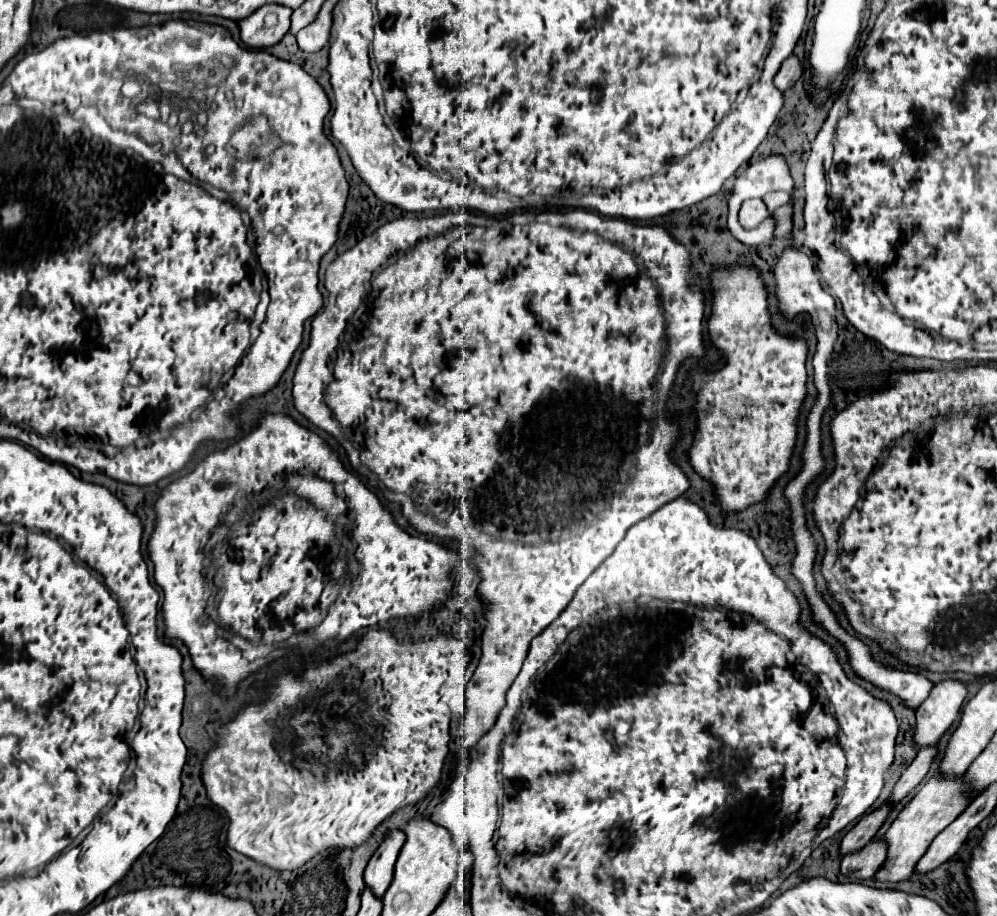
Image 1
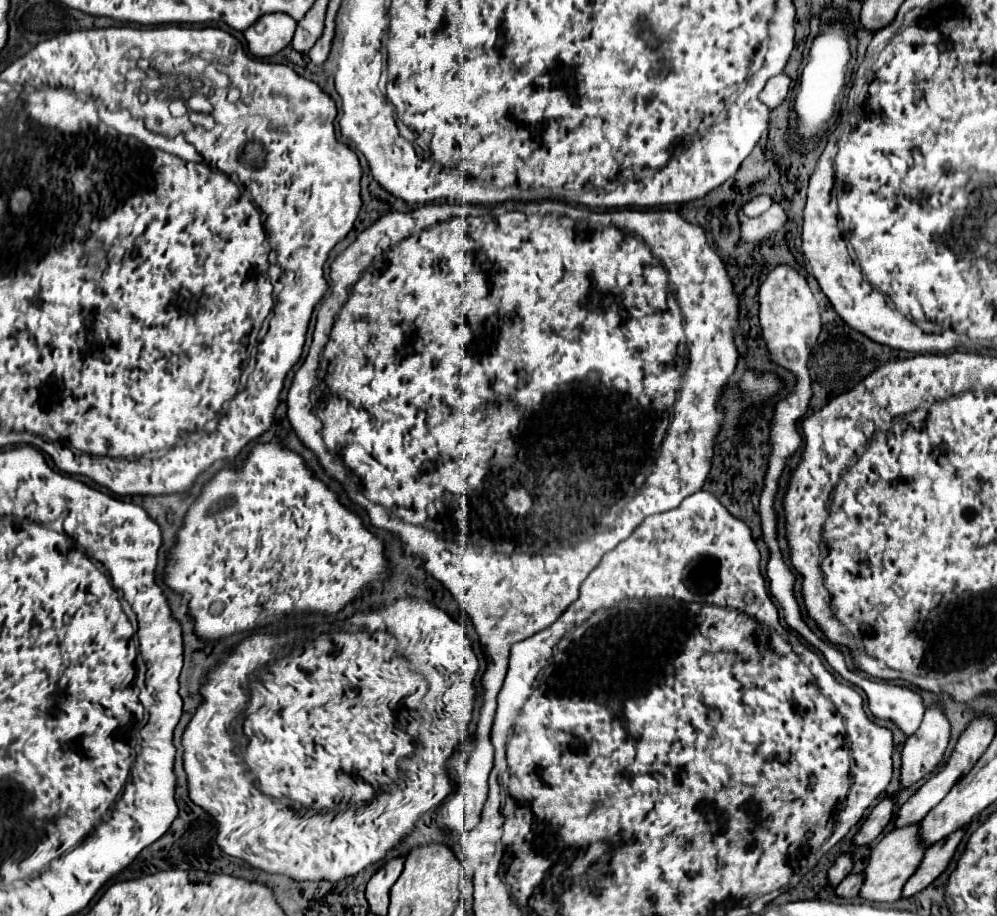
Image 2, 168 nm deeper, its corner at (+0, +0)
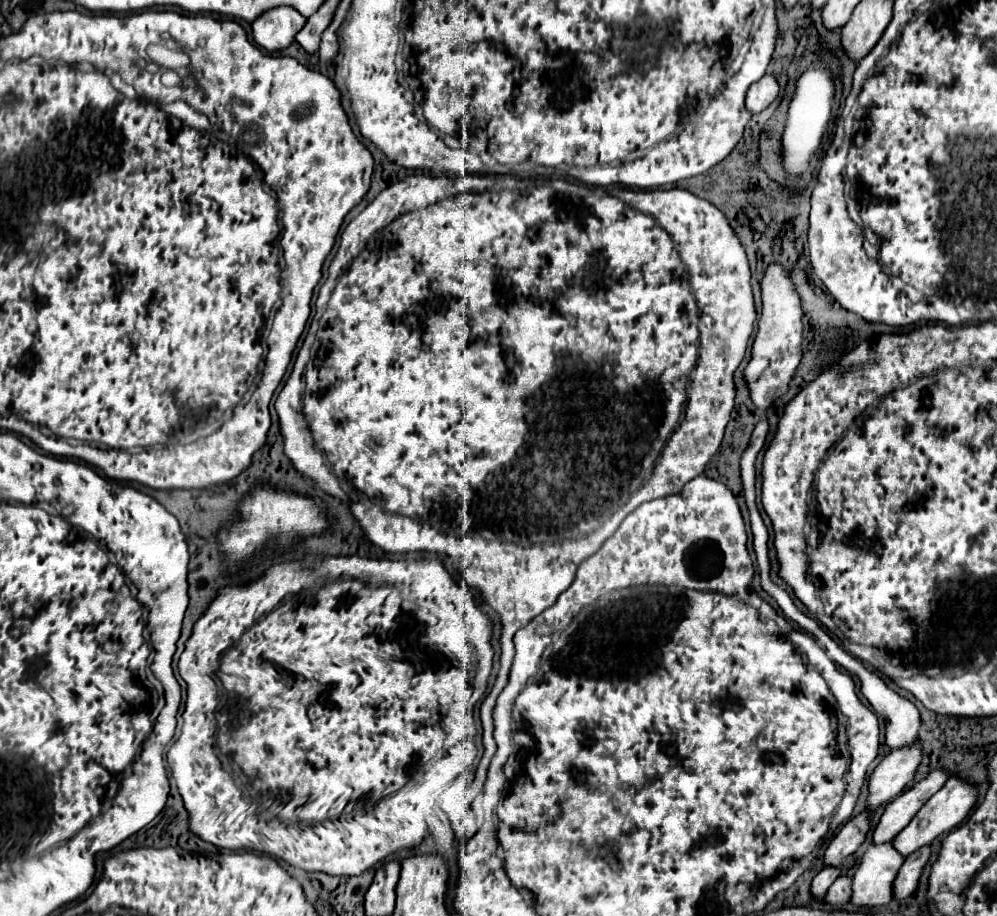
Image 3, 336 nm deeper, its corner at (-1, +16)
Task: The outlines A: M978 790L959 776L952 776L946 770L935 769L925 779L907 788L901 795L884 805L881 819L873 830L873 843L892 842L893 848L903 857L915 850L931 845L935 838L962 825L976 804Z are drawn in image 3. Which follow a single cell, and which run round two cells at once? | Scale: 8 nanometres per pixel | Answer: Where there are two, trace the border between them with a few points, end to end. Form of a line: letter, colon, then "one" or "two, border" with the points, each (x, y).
A: two, border (950, 775), (919, 809), (892, 841)

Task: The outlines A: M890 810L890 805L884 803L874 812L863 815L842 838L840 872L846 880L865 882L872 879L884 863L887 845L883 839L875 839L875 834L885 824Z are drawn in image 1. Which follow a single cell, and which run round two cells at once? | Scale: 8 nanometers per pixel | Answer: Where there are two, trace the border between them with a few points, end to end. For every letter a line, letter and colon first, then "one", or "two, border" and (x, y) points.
A: two, border (874, 839), (857, 850), (841, 857)

